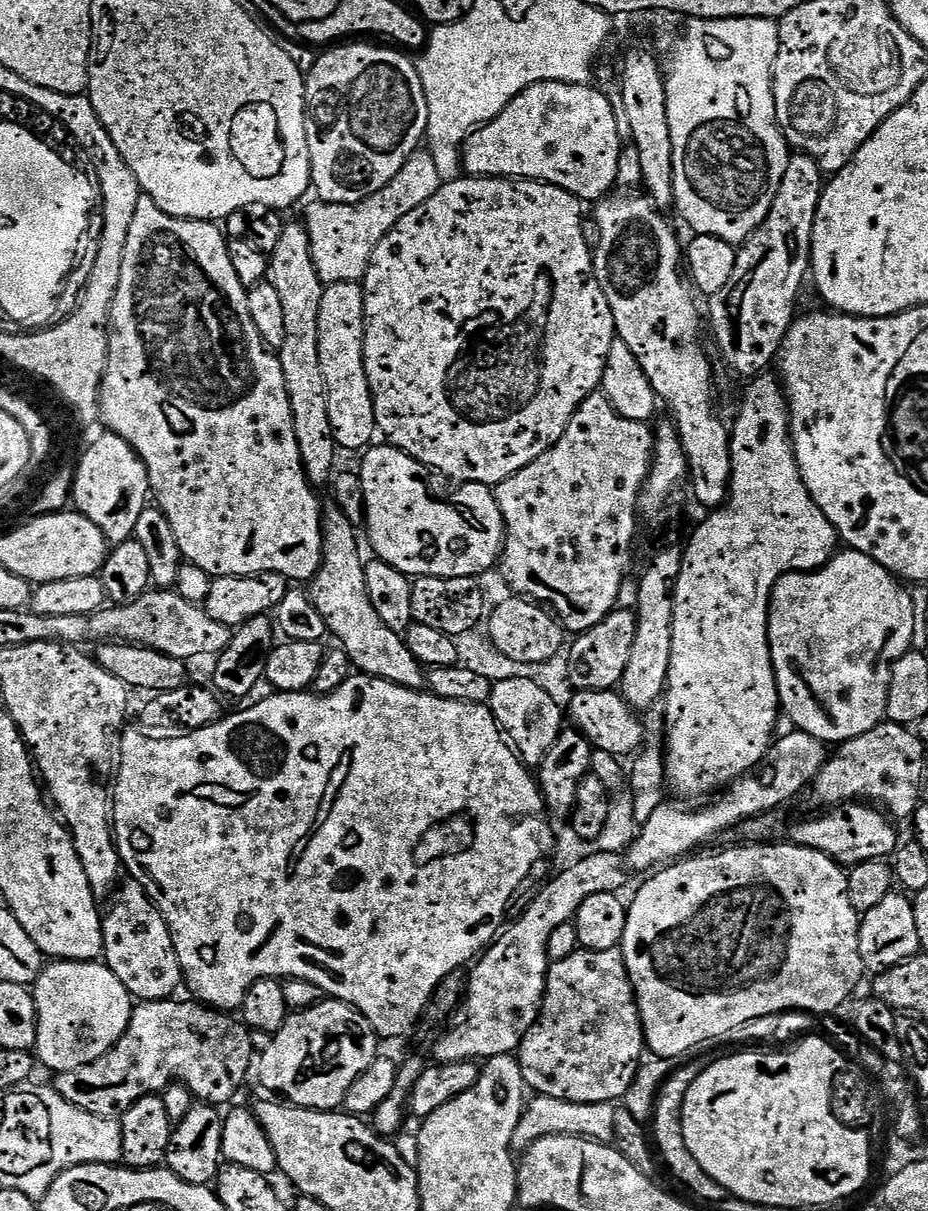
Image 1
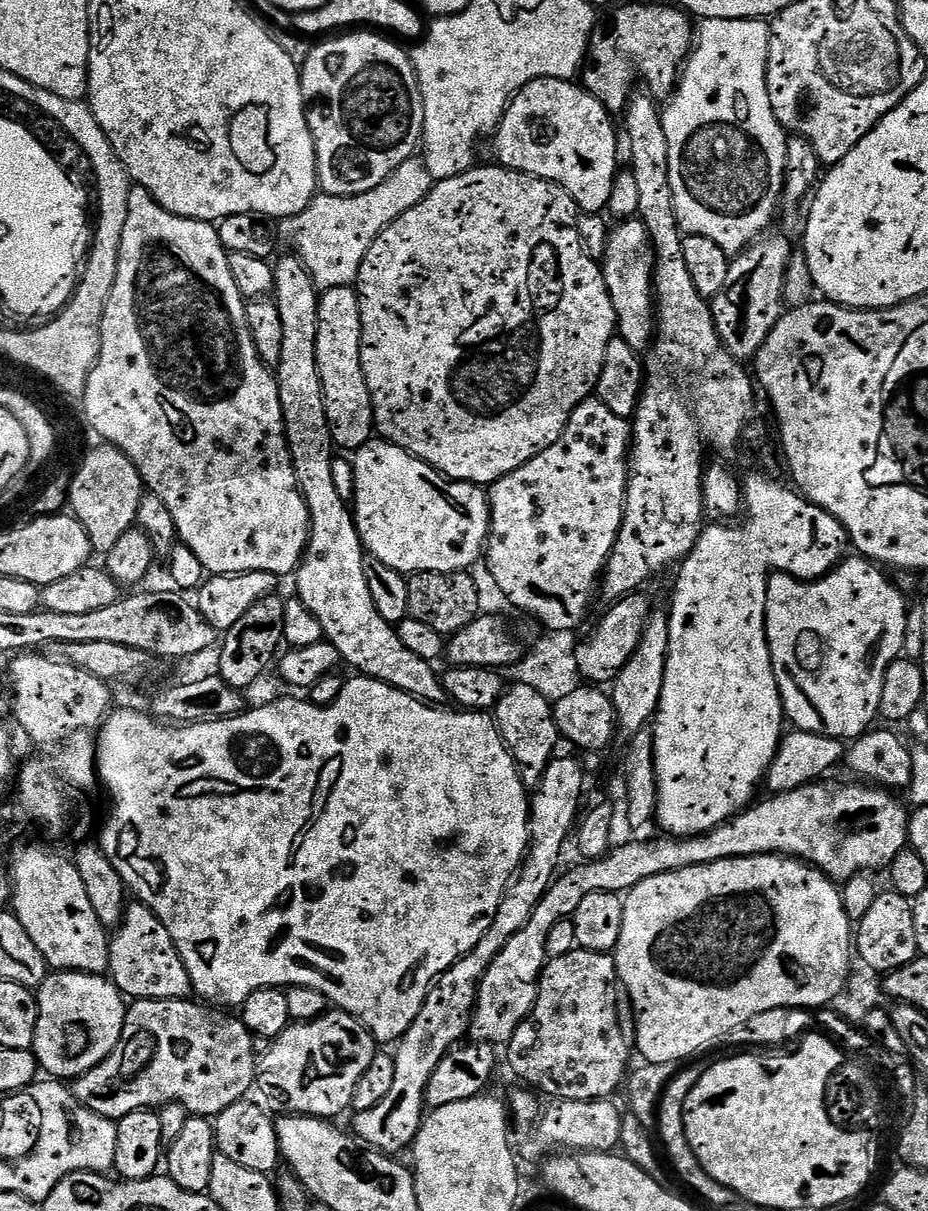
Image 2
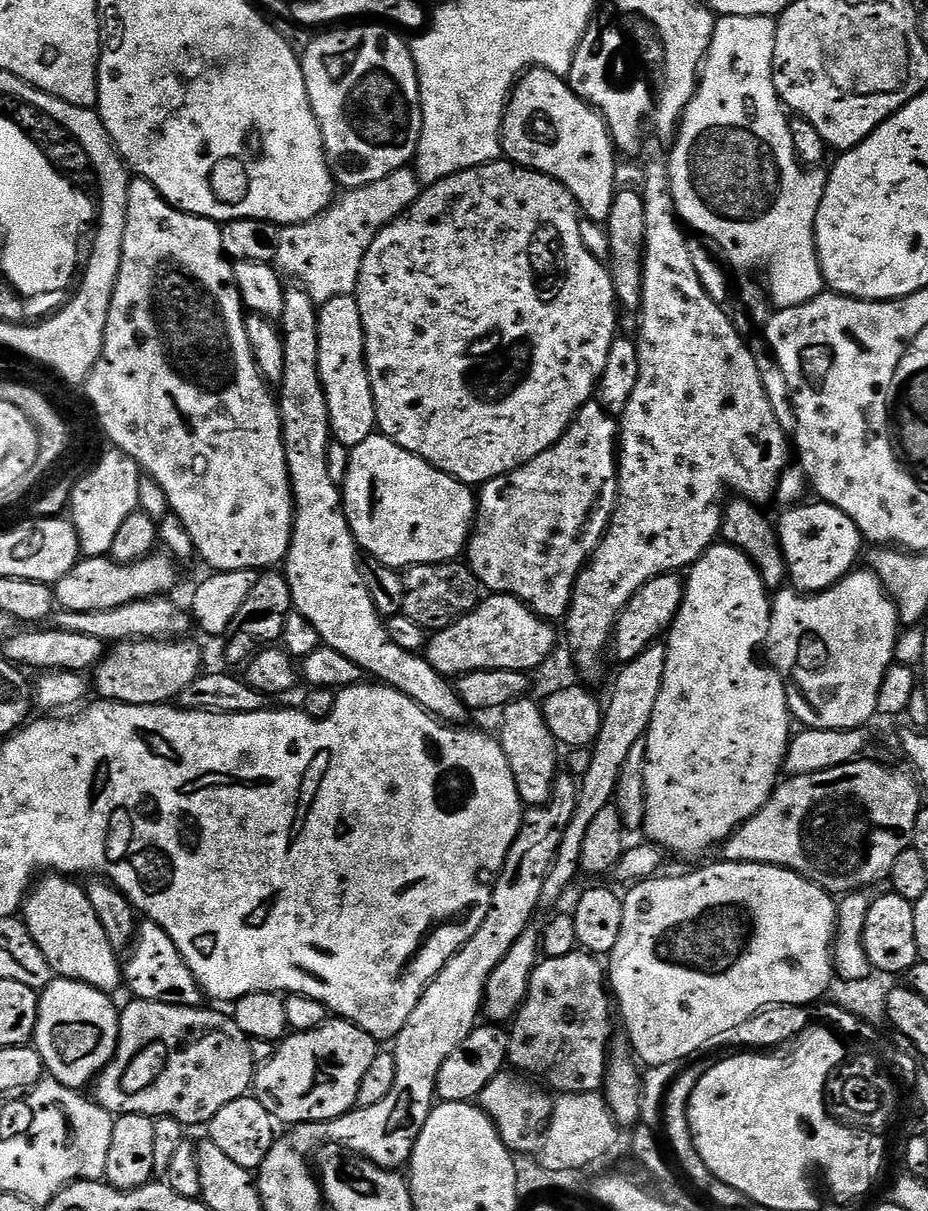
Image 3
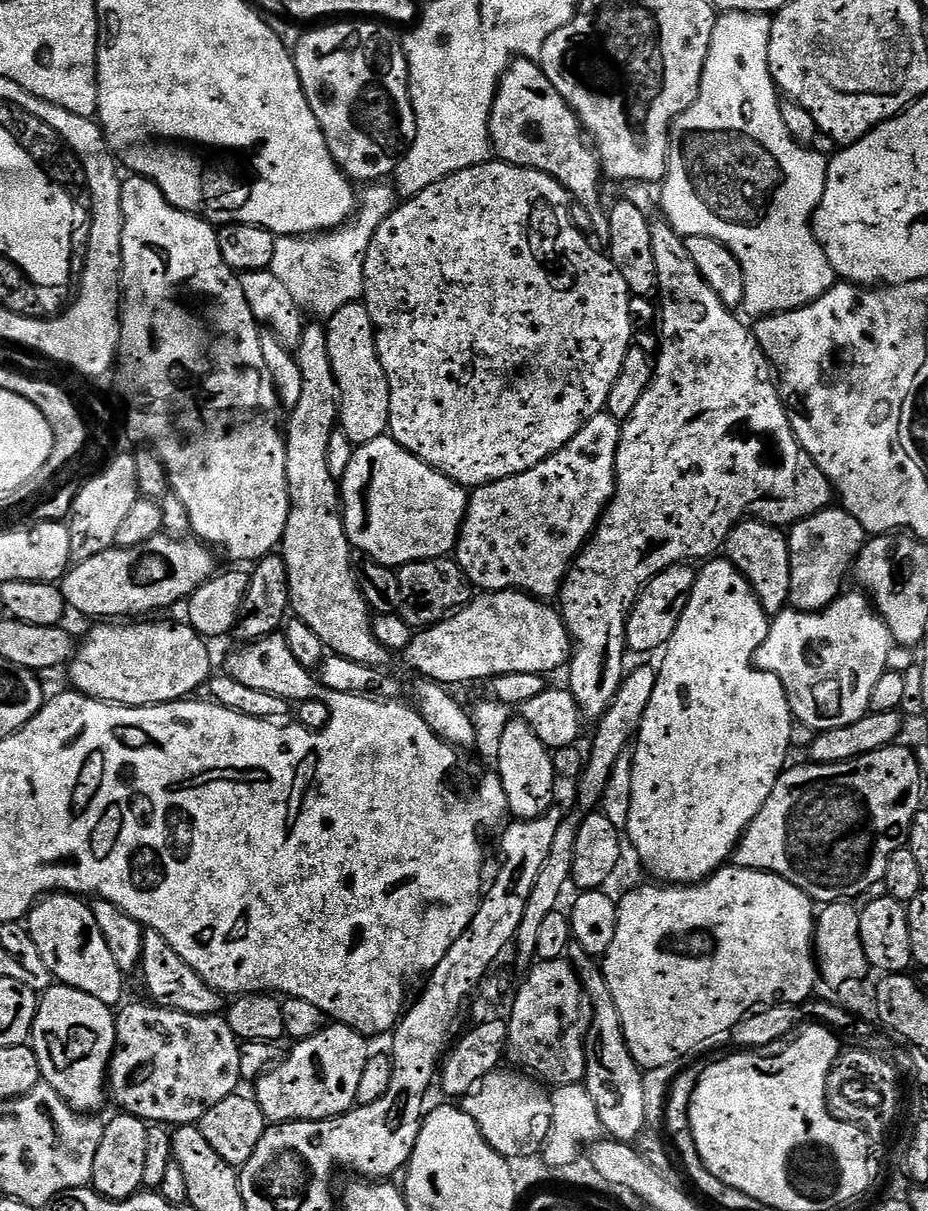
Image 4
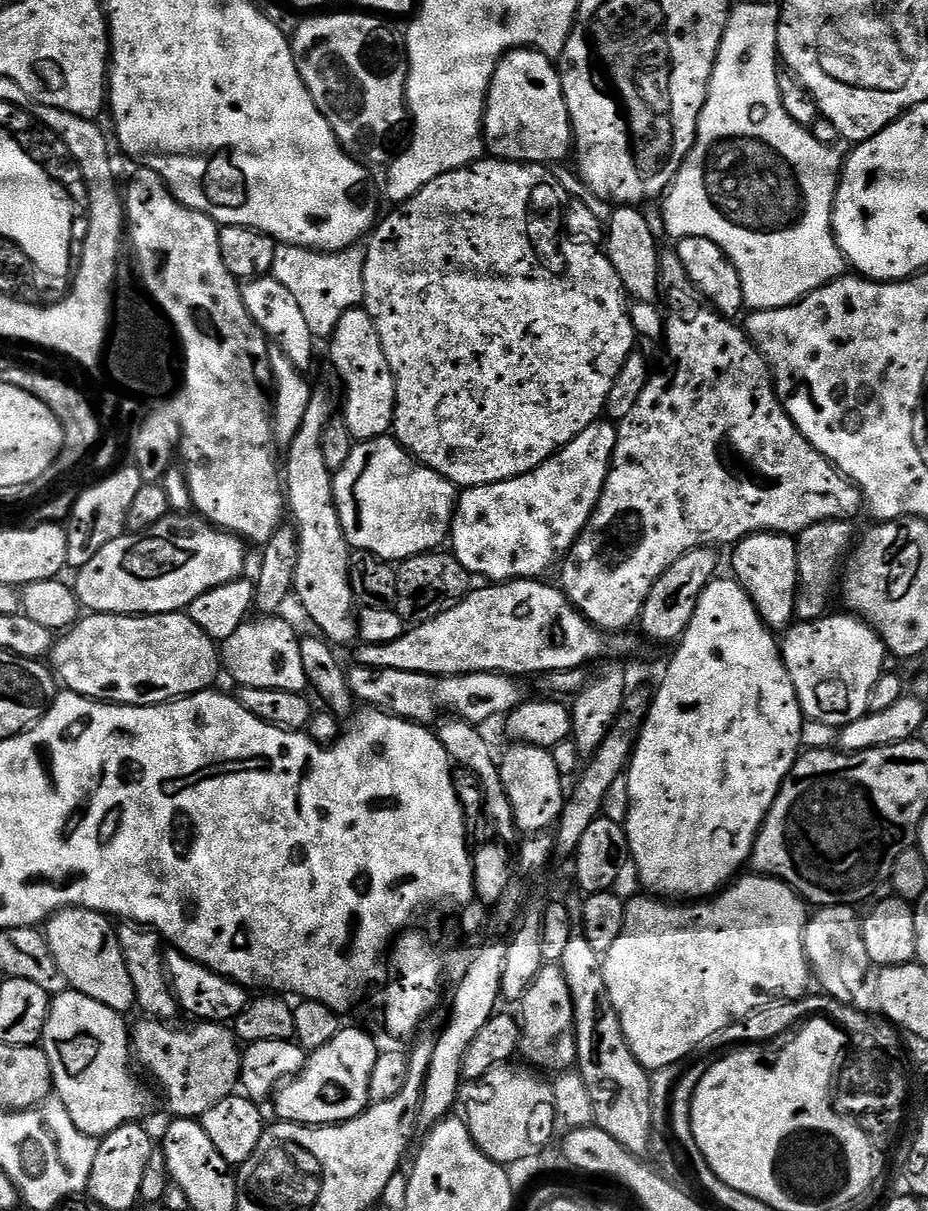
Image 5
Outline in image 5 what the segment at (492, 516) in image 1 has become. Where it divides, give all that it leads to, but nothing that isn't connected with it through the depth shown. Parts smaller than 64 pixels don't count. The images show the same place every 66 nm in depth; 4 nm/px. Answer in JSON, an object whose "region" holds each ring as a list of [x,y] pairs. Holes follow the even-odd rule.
{"region":[[[391,435],[379,436],[376,440],[366,440],[355,445],[356,449],[349,454],[344,460],[344,465],[340,469],[335,469],[332,478],[332,493],[336,499],[336,512],[340,515],[340,525],[344,531],[344,536],[348,539],[349,545],[353,549],[361,548],[361,553],[369,556],[375,556],[376,559],[385,562],[403,562],[409,560],[411,556],[417,556],[423,552],[431,552],[439,549],[440,544],[445,543],[446,537],[450,532],[450,525],[452,522],[452,514],[456,511],[456,502],[458,499],[457,485],[449,482],[444,476],[440,476],[433,470],[433,468],[427,468],[425,464],[421,464],[419,460],[413,458],[408,449],[403,444],[397,442]]]}

